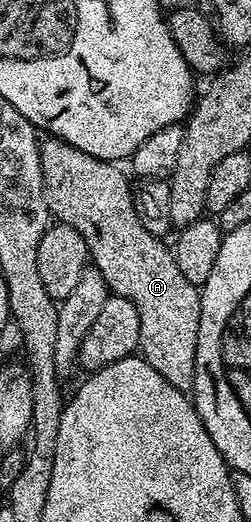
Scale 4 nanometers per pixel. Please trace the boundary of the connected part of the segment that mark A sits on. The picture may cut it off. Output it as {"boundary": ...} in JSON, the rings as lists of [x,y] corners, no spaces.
{"boundary":[[[52,135],[39,144],[39,167],[45,185],[46,206],[60,224],[70,225],[87,243],[92,268],[103,275],[110,294],[122,296],[135,305],[139,313],[139,353],[171,387],[188,394],[195,379],[195,351],[199,343],[199,319],[201,318],[201,289],[187,281],[179,271],[174,250],[162,238],[151,235],[139,219],[133,202],[134,186],[129,185],[125,173],[112,161],[95,159],[87,151],[79,151],[71,143]]]}

